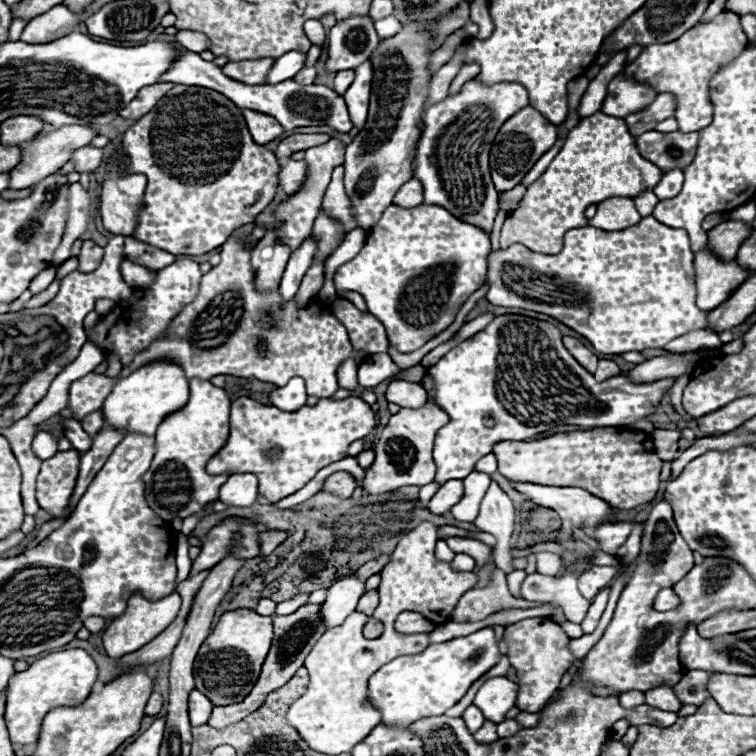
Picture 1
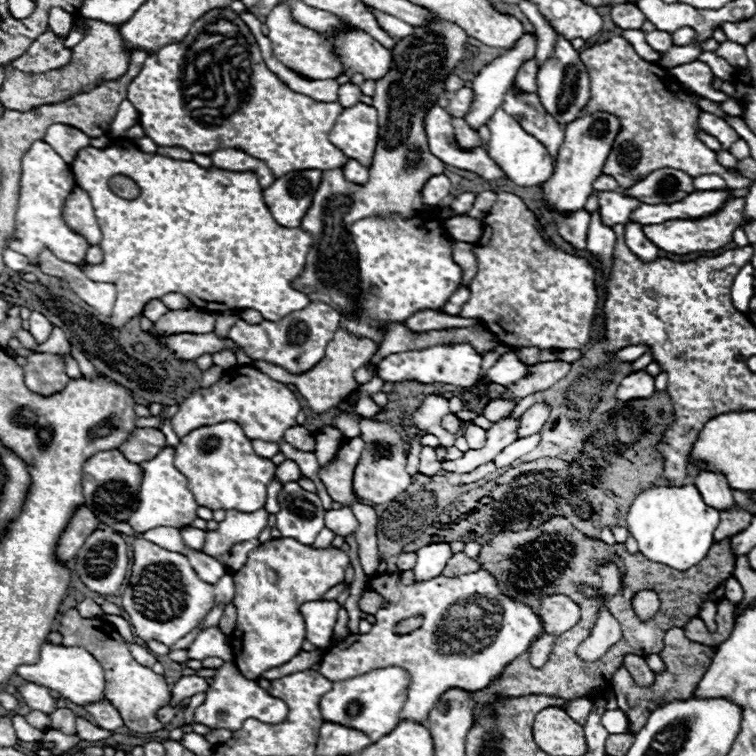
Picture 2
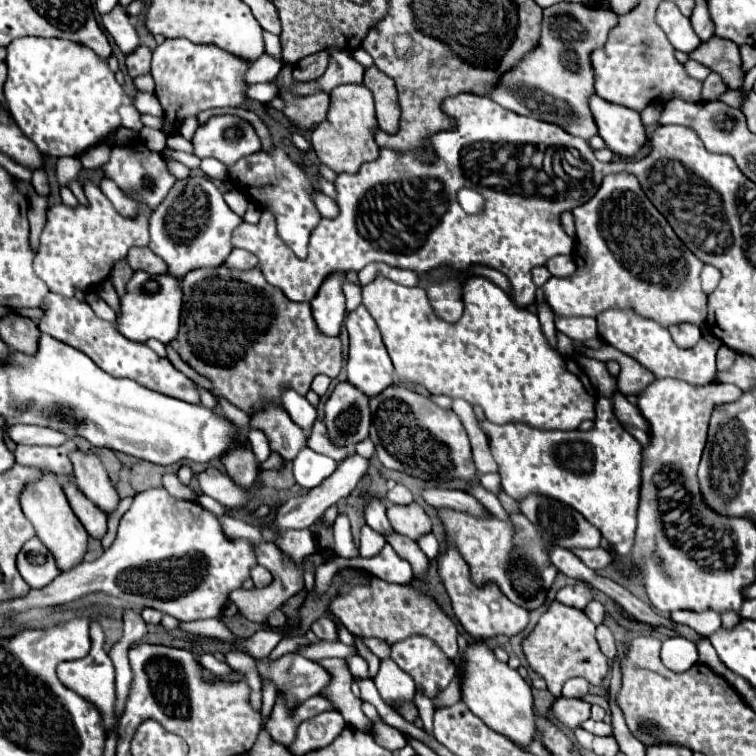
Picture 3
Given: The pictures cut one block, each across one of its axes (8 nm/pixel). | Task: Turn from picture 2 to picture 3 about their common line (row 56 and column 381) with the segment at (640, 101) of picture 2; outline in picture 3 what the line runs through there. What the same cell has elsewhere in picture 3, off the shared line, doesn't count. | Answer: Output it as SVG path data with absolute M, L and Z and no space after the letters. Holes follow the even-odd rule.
M370 578L370 584L350 590L350 594L334 596L328 604L328 612L334 614L352 634L380 638L388 642L388 646L410 636L424 636L430 638L448 658L456 658L458 654L458 630L454 622L444 614L432 596L414 586L394 586L378 578Z

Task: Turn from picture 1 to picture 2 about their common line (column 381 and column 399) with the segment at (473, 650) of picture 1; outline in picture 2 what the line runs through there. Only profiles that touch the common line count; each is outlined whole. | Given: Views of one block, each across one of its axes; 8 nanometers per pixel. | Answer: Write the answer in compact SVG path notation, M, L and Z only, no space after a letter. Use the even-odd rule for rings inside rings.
M380 668L364 676L334 682L332 690L320 698L322 720L360 730L374 742L396 728L398 714L406 702L408 684L410 674L404 668Z

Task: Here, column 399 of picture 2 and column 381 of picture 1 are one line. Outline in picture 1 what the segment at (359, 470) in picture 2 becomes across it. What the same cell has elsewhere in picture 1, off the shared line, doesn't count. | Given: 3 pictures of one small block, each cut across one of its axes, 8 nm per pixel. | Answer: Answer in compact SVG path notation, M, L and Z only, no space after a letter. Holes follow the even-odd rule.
M426 402L426 406L418 410L402 408L398 414L390 416L390 422L374 440L374 462L368 470L364 470L364 478L360 488L366 494L386 494L404 486L424 486L434 480L434 460L432 446L436 432L448 422L446 412L436 408L434 402Z

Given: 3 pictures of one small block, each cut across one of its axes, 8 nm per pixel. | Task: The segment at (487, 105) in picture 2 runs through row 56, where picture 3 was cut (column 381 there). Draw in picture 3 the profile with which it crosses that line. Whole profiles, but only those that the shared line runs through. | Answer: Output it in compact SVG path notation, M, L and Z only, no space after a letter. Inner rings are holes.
M370 498L364 506L364 518L366 524L378 532L392 532L392 526L386 518L386 504L382 498Z

